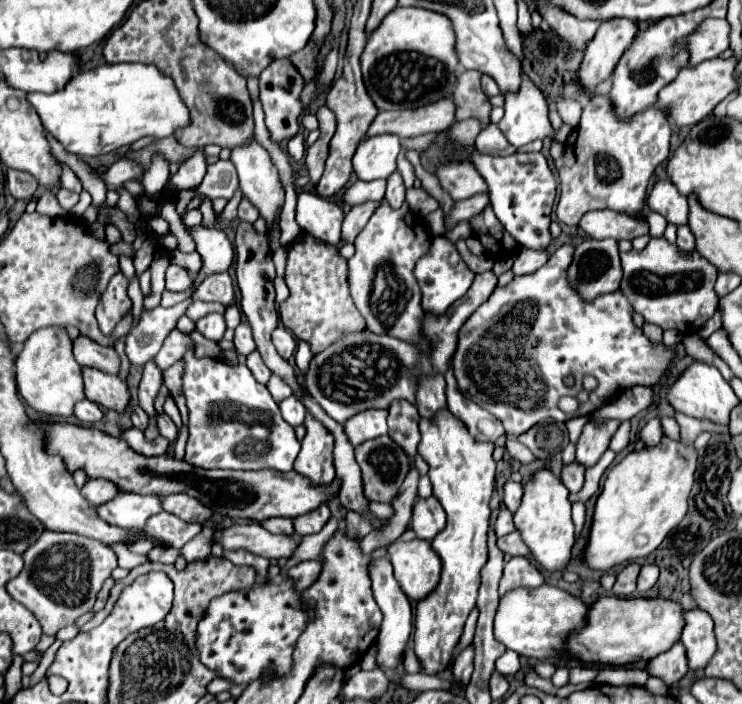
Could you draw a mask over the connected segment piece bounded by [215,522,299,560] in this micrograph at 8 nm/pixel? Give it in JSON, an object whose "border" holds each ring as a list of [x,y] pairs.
{"border":[[[235,524],[231,528],[225,528],[215,534],[215,538],[221,542],[227,550],[245,548],[253,554],[259,554],[263,558],[291,558],[295,548],[299,546],[299,538],[287,536],[287,534],[271,534],[259,524]]]}

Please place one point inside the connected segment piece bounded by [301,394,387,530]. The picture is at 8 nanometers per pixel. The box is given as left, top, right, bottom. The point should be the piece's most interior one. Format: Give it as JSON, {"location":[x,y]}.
{"location":[351,494]}

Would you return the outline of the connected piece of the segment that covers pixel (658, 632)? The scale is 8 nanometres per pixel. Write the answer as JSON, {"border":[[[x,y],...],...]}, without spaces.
{"border":[[[599,598],[589,608],[587,626],[579,632],[579,636],[569,640],[571,652],[587,664],[601,662],[611,666],[627,666],[643,660],[647,662],[679,642],[683,632],[683,616],[683,606],[667,598]]]}

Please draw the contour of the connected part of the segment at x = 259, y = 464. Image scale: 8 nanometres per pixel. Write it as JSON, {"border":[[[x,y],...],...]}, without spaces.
{"border":[[[187,348],[181,362],[185,364],[183,370],[183,396],[189,408],[189,438],[185,460],[193,466],[215,470],[215,468],[229,468],[229,470],[261,470],[273,468],[287,472],[293,468],[293,460],[299,454],[299,440],[295,438],[293,426],[289,426],[279,412],[277,402],[271,398],[269,390],[251,376],[251,370],[241,364],[227,364],[221,358],[197,358],[193,348]]]}

